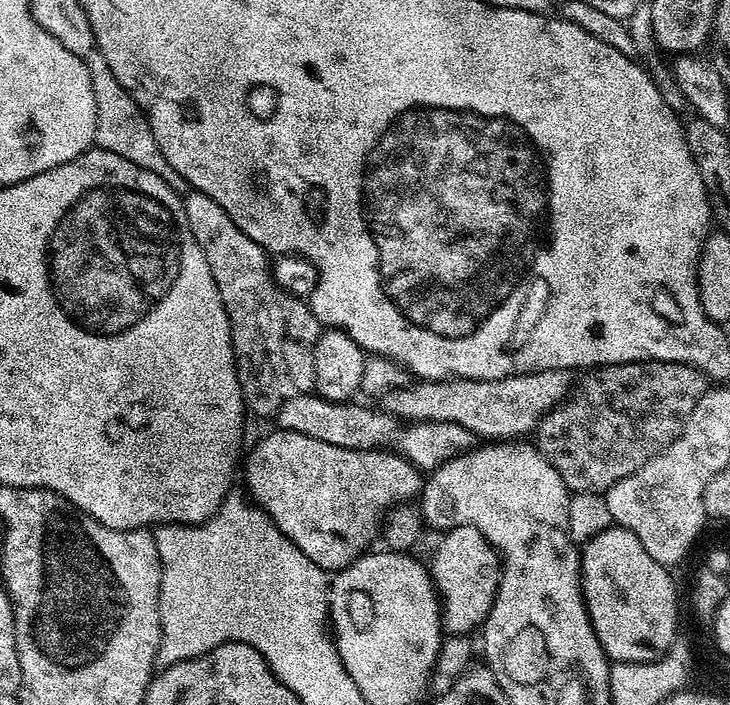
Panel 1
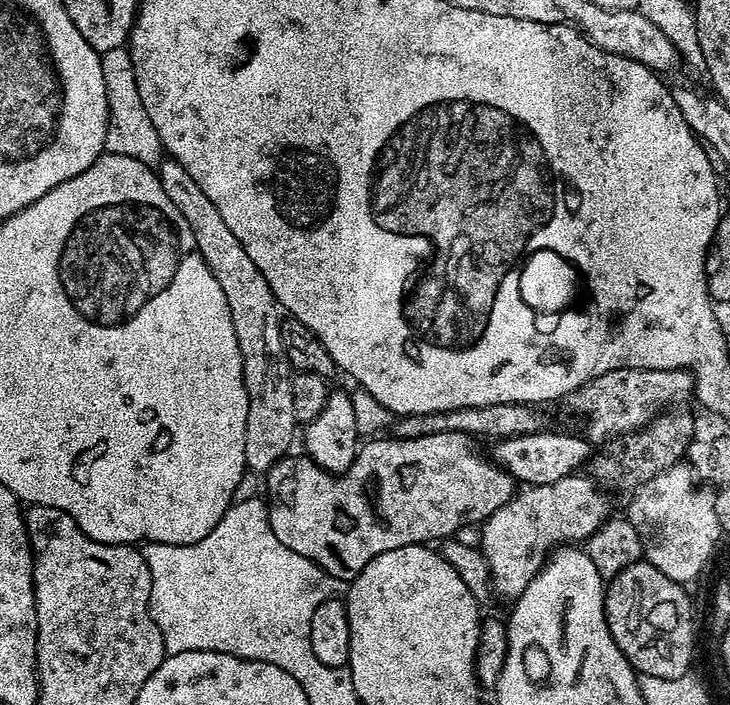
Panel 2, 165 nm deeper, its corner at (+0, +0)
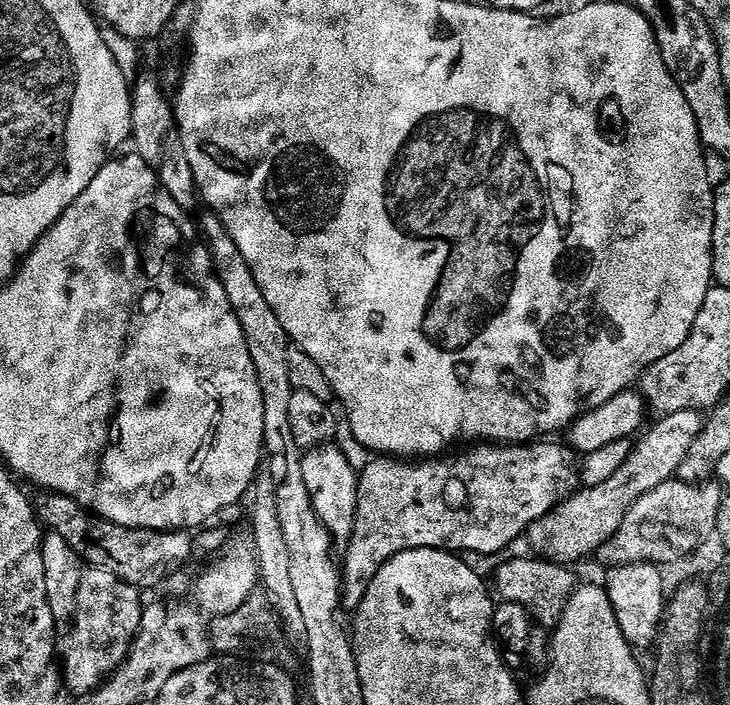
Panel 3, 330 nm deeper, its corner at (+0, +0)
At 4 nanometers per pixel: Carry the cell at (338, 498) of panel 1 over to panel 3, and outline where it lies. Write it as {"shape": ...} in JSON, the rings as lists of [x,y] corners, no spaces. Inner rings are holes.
{"shape":[[[540,438],[535,442],[523,444],[501,444],[499,442],[480,442],[475,446],[468,446],[465,452],[457,456],[441,455],[439,458],[393,458],[387,454],[377,455],[372,461],[358,472],[356,481],[356,524],[352,527],[352,536],[348,540],[348,547],[343,549],[344,564],[342,560],[342,604],[348,610],[354,610],[366,594],[366,586],[370,586],[370,578],[378,574],[378,566],[386,562],[394,554],[411,548],[444,548],[447,552],[457,554],[469,554],[468,552],[481,552],[488,556],[491,552],[500,552],[511,540],[516,540],[525,535],[528,527],[538,518],[545,516],[556,504],[560,504],[567,497],[572,495],[578,487],[578,456],[568,447],[567,443],[555,444],[555,439]]]}

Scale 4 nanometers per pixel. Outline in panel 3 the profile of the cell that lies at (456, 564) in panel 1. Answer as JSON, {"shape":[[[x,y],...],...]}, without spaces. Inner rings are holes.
{"shape":[[[687,408],[660,416],[657,421],[657,424],[649,423],[635,437],[632,453],[622,466],[618,466],[618,470],[614,470],[614,474],[610,474],[610,478],[606,478],[606,482],[598,482],[598,486],[593,488],[577,487],[572,495],[554,505],[545,516],[528,527],[526,541],[537,557],[565,566],[571,565],[571,560],[591,557],[615,534],[634,501],[654,490],[654,486],[675,477],[678,462],[682,462],[686,450],[690,450],[690,442],[694,442],[698,430],[702,430],[704,416],[695,408]]]}

